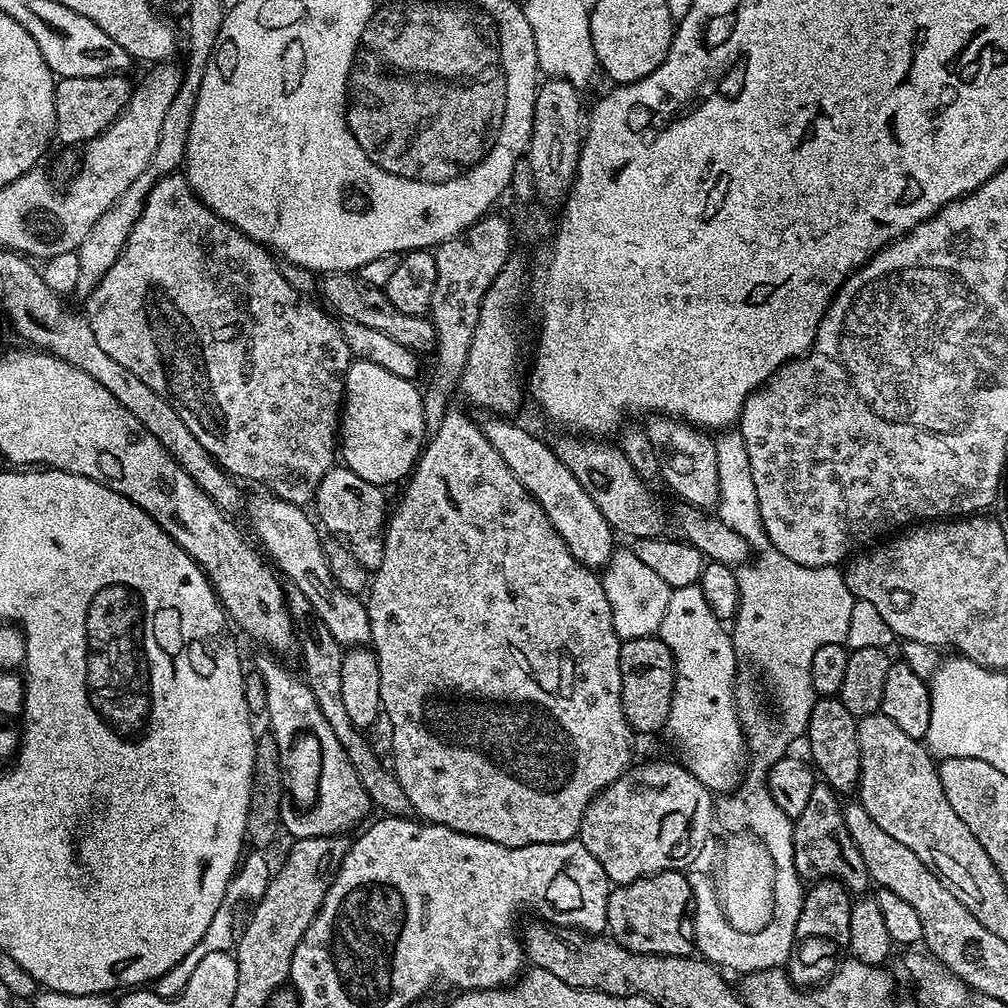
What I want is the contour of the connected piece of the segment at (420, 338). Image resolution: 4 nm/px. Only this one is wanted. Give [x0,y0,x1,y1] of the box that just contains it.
[318,272,436,354]

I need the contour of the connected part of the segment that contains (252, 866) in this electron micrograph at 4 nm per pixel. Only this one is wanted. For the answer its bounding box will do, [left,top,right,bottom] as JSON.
[154,851,272,997]

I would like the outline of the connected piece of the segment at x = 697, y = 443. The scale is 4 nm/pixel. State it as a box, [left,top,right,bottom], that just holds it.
[645,414,719,510]

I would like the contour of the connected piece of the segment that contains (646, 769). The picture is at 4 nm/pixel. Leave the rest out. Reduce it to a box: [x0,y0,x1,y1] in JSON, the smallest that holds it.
[579,763,715,885]

